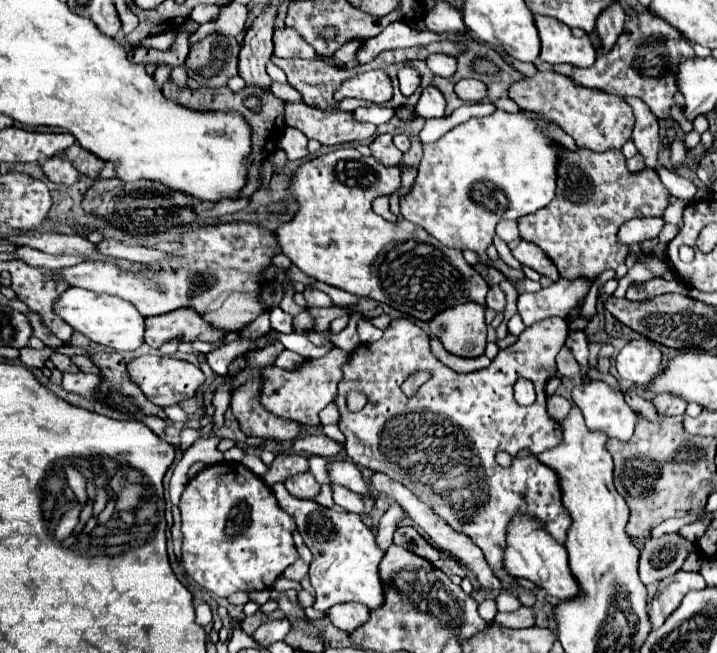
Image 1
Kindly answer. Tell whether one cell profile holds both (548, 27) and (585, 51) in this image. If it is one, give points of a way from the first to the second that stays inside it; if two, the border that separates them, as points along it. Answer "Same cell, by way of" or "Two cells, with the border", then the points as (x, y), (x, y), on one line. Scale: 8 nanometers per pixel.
Same cell, by way of (553, 40), (586, 56)

